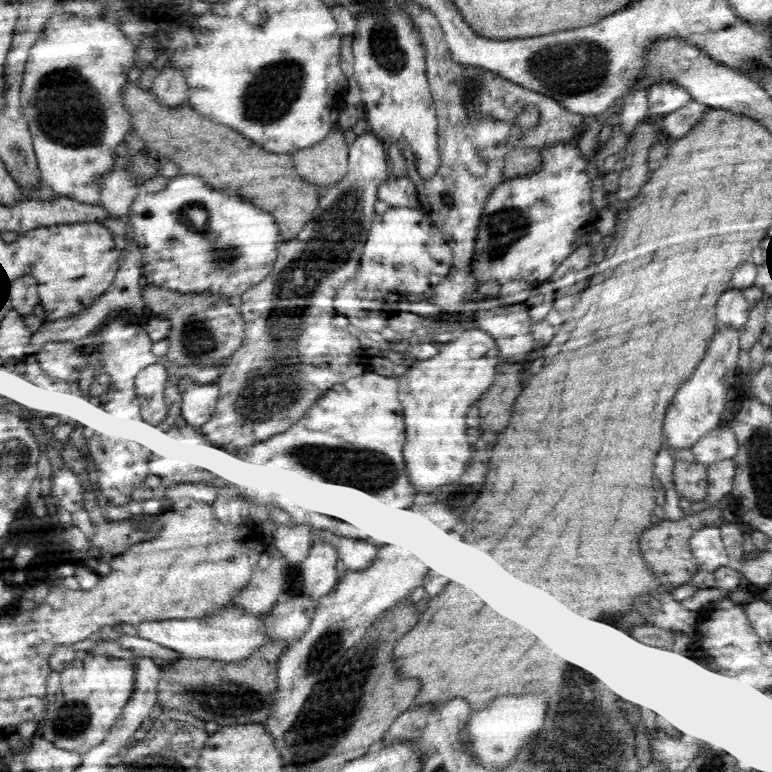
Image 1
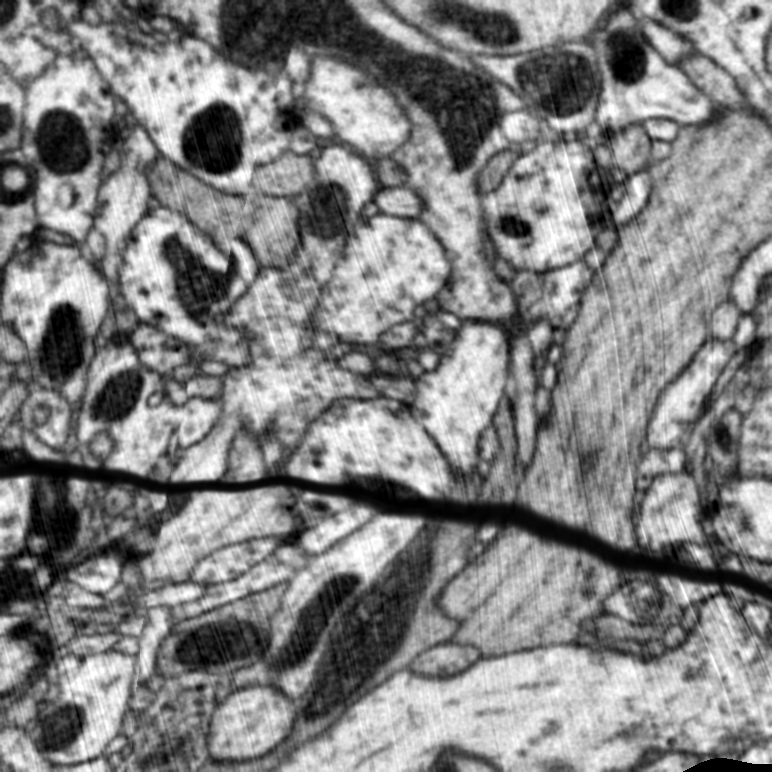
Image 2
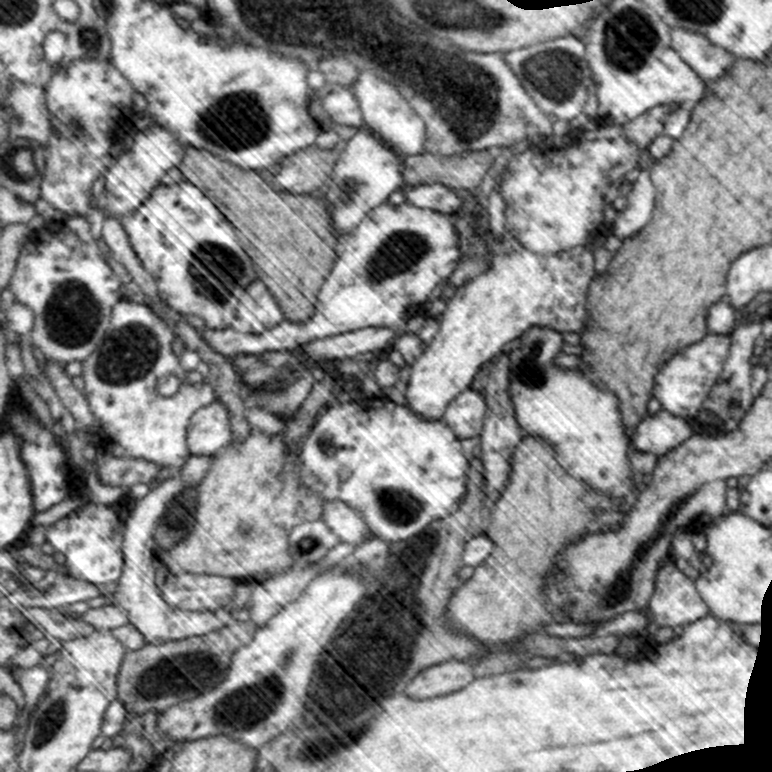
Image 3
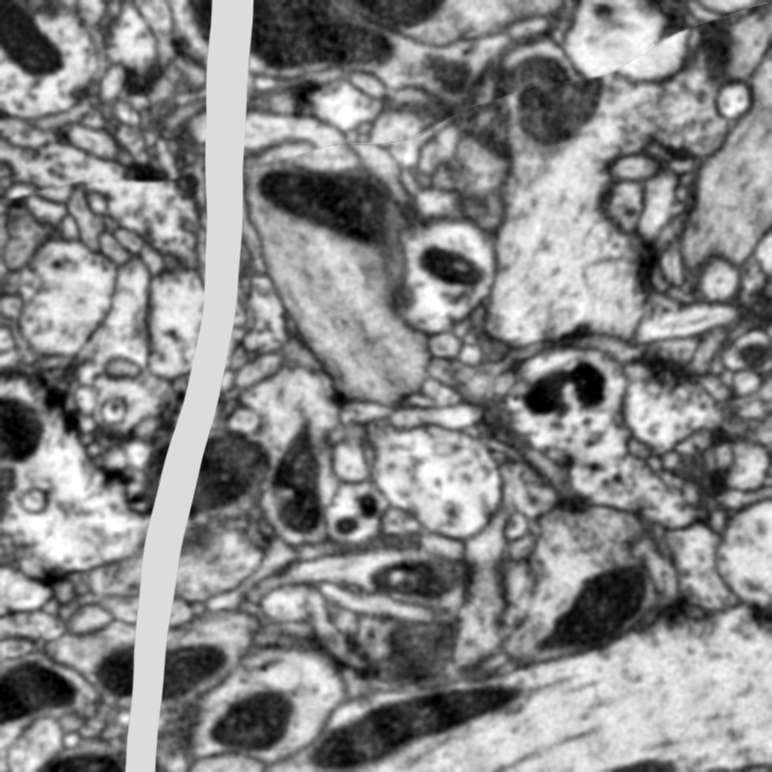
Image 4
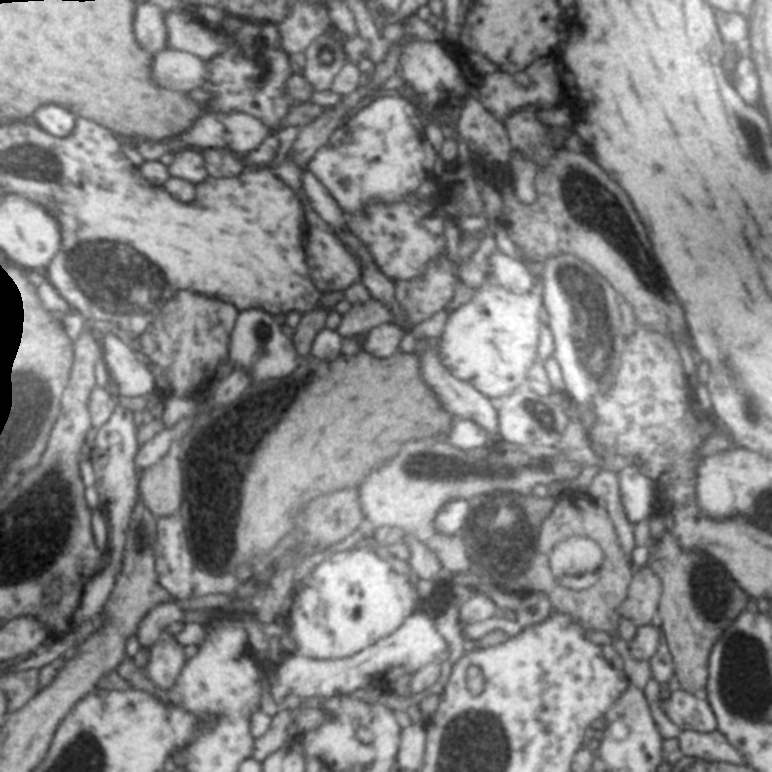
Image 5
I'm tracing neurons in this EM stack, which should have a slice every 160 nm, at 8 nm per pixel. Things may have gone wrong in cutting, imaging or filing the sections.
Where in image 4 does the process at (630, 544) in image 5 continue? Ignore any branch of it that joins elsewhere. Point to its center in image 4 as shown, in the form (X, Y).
(377, 606)

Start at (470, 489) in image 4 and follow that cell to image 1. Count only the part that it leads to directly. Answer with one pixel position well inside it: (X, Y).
(349, 452)

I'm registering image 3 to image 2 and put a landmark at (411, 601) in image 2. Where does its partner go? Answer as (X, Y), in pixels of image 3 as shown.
(388, 642)

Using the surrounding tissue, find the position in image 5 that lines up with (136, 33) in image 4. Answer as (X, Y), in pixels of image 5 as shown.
(53, 646)

